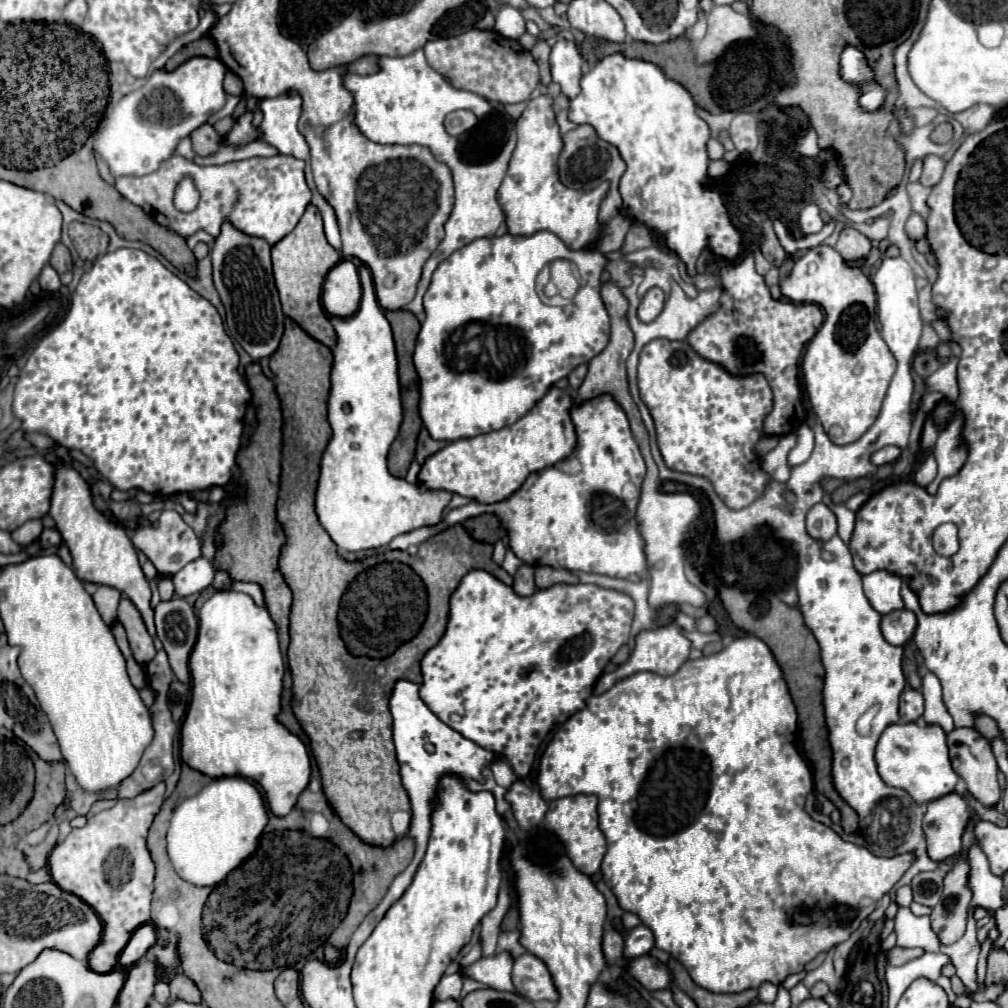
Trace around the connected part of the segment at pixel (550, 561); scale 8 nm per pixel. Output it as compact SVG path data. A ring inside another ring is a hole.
M602 393L572 405L570 417L576 427L576 447L572 455L558 461L556 465L528 475L524 485L508 499L490 505L470 501L464 507L452 509L446 515L446 521L438 527L422 527L412 533L398 535L380 549L368 549L360 553L340 551L340 555L346 561L356 561L358 557L370 557L384 549L408 551L410 545L420 545L448 525L462 523L480 513L492 513L500 519L502 529L508 533L512 553L526 565L548 565L554 569L586 571L614 579L640 581L646 575L646 557L644 541L638 533L634 515L646 467L632 437L626 413L610 393ZM624 487L636 487L636 493Z

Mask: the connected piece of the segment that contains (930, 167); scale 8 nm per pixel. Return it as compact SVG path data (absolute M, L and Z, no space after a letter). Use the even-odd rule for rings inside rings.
M928 155L924 157L924 169L922 169L922 177L920 177L920 183L922 185L936 185L944 173L944 159L942 157L936 157L936 155Z

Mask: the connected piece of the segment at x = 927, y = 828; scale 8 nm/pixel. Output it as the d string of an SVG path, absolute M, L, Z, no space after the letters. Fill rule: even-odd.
M952 791L928 803L924 815L924 833L928 843L928 855L934 861L944 861L946 857L962 849L962 835L970 821L970 805L964 795Z

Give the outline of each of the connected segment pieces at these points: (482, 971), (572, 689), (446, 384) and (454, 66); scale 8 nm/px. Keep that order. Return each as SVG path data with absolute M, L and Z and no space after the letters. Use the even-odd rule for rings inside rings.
M500 953L494 957L482 957L468 967L460 967L458 973L498 991L514 991L514 985L510 979L512 963L514 961L510 953Z
M480 569L468 571L462 577L460 585L450 595L450 615L448 615L448 623L446 623L446 631L444 631L442 639L430 651L426 651L426 655L422 659L422 677L424 679L420 685L420 697L446 725L450 725L452 729L456 729L464 737L472 739L474 743L482 745L484 749L490 749L490 751L502 755L518 777L526 777L530 773L544 741L550 737L550 733L556 729L556 725L560 725L570 713L582 709L586 699L592 695L592 685L602 675L604 663L624 643L628 643L628 629L632 623L632 615L634 615L634 601L626 593L620 593L614 589L602 589L598 585L584 585L584 583L578 583L578 585L564 585L562 583L562 585L552 585L548 589L540 589L530 597L520 597L512 591L512 587L500 583L490 573L480 571Z
M540 231L540 233L528 235L528 237L516 237L516 235L506 237L506 235L502 235L502 237L490 237L490 239L488 237L474 239L472 243L468 243L462 249L454 251L446 261L442 261L436 267L436 271L432 275L432 281L430 281L430 287L428 287L428 291L424 295L426 319L424 319L422 329L418 333L416 351L414 351L414 367L416 367L418 379L420 379L420 405L418 405L418 409L420 409L420 417L424 421L424 427L428 429L430 437L438 439L438 441L458 441L458 439L464 439L464 437L476 437L476 435L498 431L498 429L502 429L506 425L512 425L520 417L524 417L532 409L532 405L536 401L540 401L542 395L556 381L568 377L568 373L574 367L578 367L582 363L588 363L594 355L598 355L606 347L606 341L608 341L608 335L610 335L606 305L604 305L604 301L600 297L600 275L602 275L604 265L606 265L606 259L604 259L604 255L600 251L590 251L590 249L572 251L550 231ZM554 259L572 261L574 275L578 277L580 286L582 285L582 287L578 287L578 293L576 293L574 299L564 299L562 295L556 293L556 287L550 283L550 279L552 279L550 261L554 261Z
M470 29L456 37L430 41L426 43L424 53L430 67L436 69L452 87L472 91L486 101L496 101L502 105L528 101L540 81L538 65L532 55L522 49L518 41L506 39L496 31Z

